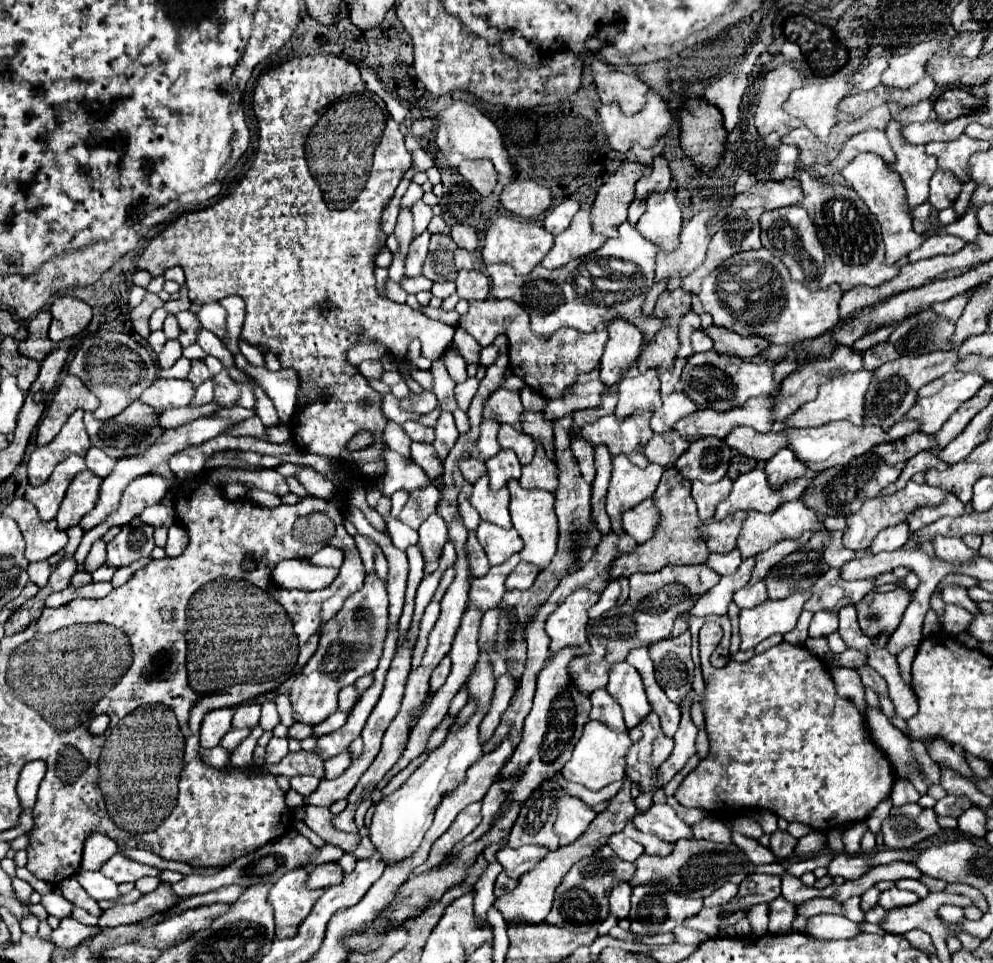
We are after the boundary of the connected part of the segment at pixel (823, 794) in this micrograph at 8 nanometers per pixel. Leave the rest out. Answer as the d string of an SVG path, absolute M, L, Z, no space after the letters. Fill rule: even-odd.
M706 622L700 629L700 664L702 674L704 674L704 682L706 682L706 692L704 692L704 720L706 720L706 732L710 738L710 756L706 760L700 760L700 764L684 778L684 782L680 784L680 788L676 790L674 798L686 806L686 808L700 808L706 810L708 814L712 814L712 808L716 810L716 816L724 818L728 814L742 814L742 812L750 812L750 810L772 810L776 812L776 816L782 816L788 822L802 822L812 826L814 830L830 830L834 828L834 824L844 826L850 822L862 822L868 818L868 814L884 800L890 798L894 780L890 780L890 764L886 760L886 756L874 746L870 732L866 730L864 724L864 716L856 710L856 706L850 700L844 700L838 696L836 688L834 688L834 680L830 676L828 666L814 656L810 650L806 650L804 646L792 646L788 642L782 642L770 650L766 650L764 654L756 654L754 658L750 658L750 662L728 662L724 668L712 668L710 662L711 654L714 648L722 640L723 633L721 627L716 622Z

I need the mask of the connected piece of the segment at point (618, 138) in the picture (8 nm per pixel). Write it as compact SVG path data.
M648 92L646 94L646 106L636 112L634 116L624 116L618 108L618 104L608 104L608 106L600 106L598 108L598 124L604 132L604 140L606 140L606 146L614 152L628 152L632 142L638 142L640 146L648 148L648 146L654 146L656 140L666 134L670 130L670 124L672 124L672 116L668 112L668 106L666 102L656 94L656 92Z

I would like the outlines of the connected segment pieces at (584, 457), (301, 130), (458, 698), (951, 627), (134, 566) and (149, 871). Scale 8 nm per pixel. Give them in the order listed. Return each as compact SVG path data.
M572 440L570 444L576 460L578 460L578 466L582 470L582 476L588 484L592 484L594 480L594 452L592 452L592 446L584 440Z
M332 54L293 58L266 71L264 76L260 76L254 90L252 106L260 126L260 146L252 168L216 206L188 212L170 224L160 236L156 236L138 256L136 270L146 270L152 276L162 276L164 270L180 266L186 274L188 296L192 304L220 302L232 294L240 296L246 302L246 320L240 334L242 340L252 346L266 346L280 358L282 368L298 370L302 382L314 380L334 390L332 398L326 402L304 402L300 396L296 418L290 424L294 442L304 442L302 448L306 452L336 458L344 456L346 442L352 440L360 430L370 430L374 434L374 442L362 450L348 452L348 460L352 460L352 468L348 470L358 478L376 480L380 472L384 472L384 464L380 464L380 448L384 448L380 432L384 430L386 420L380 410L382 396L368 386L358 368L346 362L350 344L384 342L396 360L404 360L408 342L412 338L420 338L422 356L434 362L450 346L456 328L432 320L420 310L412 310L406 304L396 304L380 298L376 292L376 256L386 246L388 238L382 230L380 218L384 206L392 200L398 182L410 168L410 152L404 146L404 134L400 132L400 126L392 118L386 120L384 132L388 130L390 134L382 132L372 152L370 170L366 166L366 182L358 198L336 198L338 190L324 192L312 176L306 158L302 158L306 136L318 122L318 116L326 112L326 106L342 96L358 94L360 86L364 88L358 66Z
M464 688L454 696L454 700L452 700L452 704L450 704L450 710L448 710L448 716L458 716L458 712L466 706L466 702L468 702L468 696L464 696Z
M946 604L944 612L942 612L942 630L946 634L960 634L964 632L964 628L968 628L968 620L972 618L972 614L968 610L964 610L962 606L954 606L954 604Z
M148 556L148 558L140 558L140 560L136 560L136 562L132 562L130 566L124 566L124 568L118 568L116 570L116 574L114 574L114 578L112 578L112 586L116 588L116 586L122 586L122 584L126 584L130 578L132 578L132 574L136 572L136 570L140 570L140 568L144 568L144 566L148 566L152 562L152 558Z
M120 852L114 854L108 862L102 864L100 872L108 878L112 878L116 884L122 884L122 882L136 882L138 878L142 876L158 876L160 870L152 868L152 866L144 866L144 864L138 864L138 862L132 862L128 860L126 856L122 856Z

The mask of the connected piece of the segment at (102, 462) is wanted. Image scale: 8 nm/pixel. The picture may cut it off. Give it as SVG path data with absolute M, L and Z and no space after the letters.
M90 446L90 450L86 452L86 466L88 466L88 470L90 472L94 472L96 476L102 476L102 478L106 478L110 472L112 472L112 468L116 466L116 458L110 458L108 454L104 454L100 448L96 448L96 446Z

